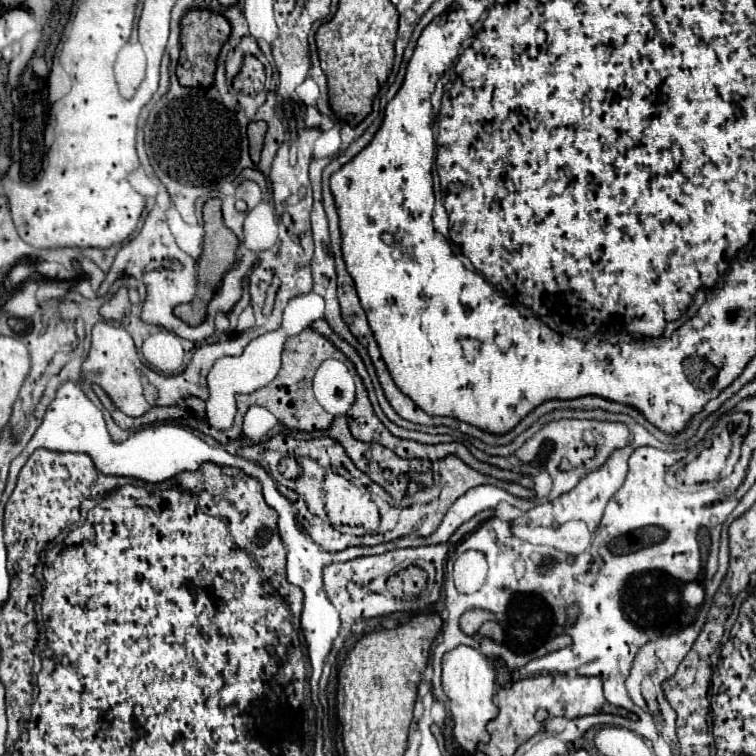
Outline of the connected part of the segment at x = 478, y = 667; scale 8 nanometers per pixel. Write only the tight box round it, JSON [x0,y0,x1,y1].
[442,645,498,751]

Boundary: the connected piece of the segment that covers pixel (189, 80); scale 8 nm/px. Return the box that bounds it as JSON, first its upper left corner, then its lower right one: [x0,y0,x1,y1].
[178,9,230,87]

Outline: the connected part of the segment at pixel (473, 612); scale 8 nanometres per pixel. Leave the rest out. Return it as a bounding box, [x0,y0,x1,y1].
[460,609,498,635]

